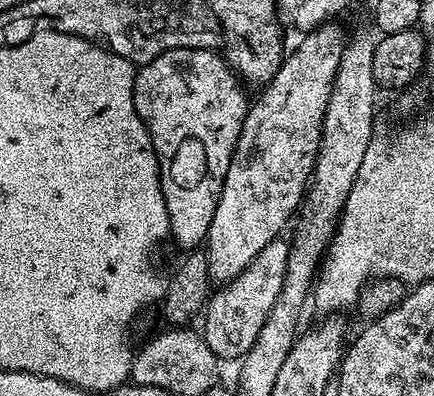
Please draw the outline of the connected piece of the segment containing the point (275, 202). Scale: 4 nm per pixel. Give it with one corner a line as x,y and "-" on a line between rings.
328,20
307,31
301,37
304,39
300,47
285,57
278,72
259,91
260,99
257,102
255,99
248,107
248,115
244,118
242,132
232,152
230,168
224,177
218,208
214,208
214,220
210,220
206,239
209,276
213,283
223,284
234,280
234,276
238,276
238,272
242,272
242,268
246,268
246,264
250,264
250,260
254,260
254,256
266,248
266,244
285,233
284,225
293,221
303,203
312,171
316,169
326,104
330,100
334,76
338,72
338,64
346,45
346,34
334,23

